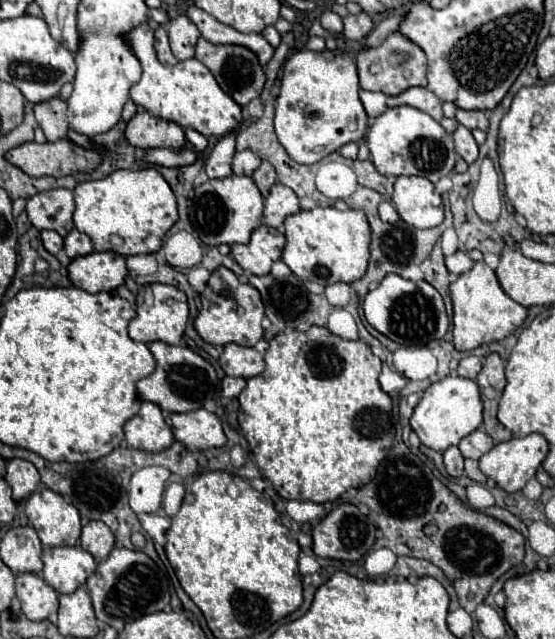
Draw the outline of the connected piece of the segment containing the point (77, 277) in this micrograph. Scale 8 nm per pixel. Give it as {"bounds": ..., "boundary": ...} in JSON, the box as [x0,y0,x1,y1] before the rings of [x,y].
{"bounds":[67,251,127,293],"boundary":[[[95,251],[83,257],[75,257],[67,271],[71,283],[87,293],[113,291],[115,287],[123,285],[127,275],[125,257],[113,251]]]}

